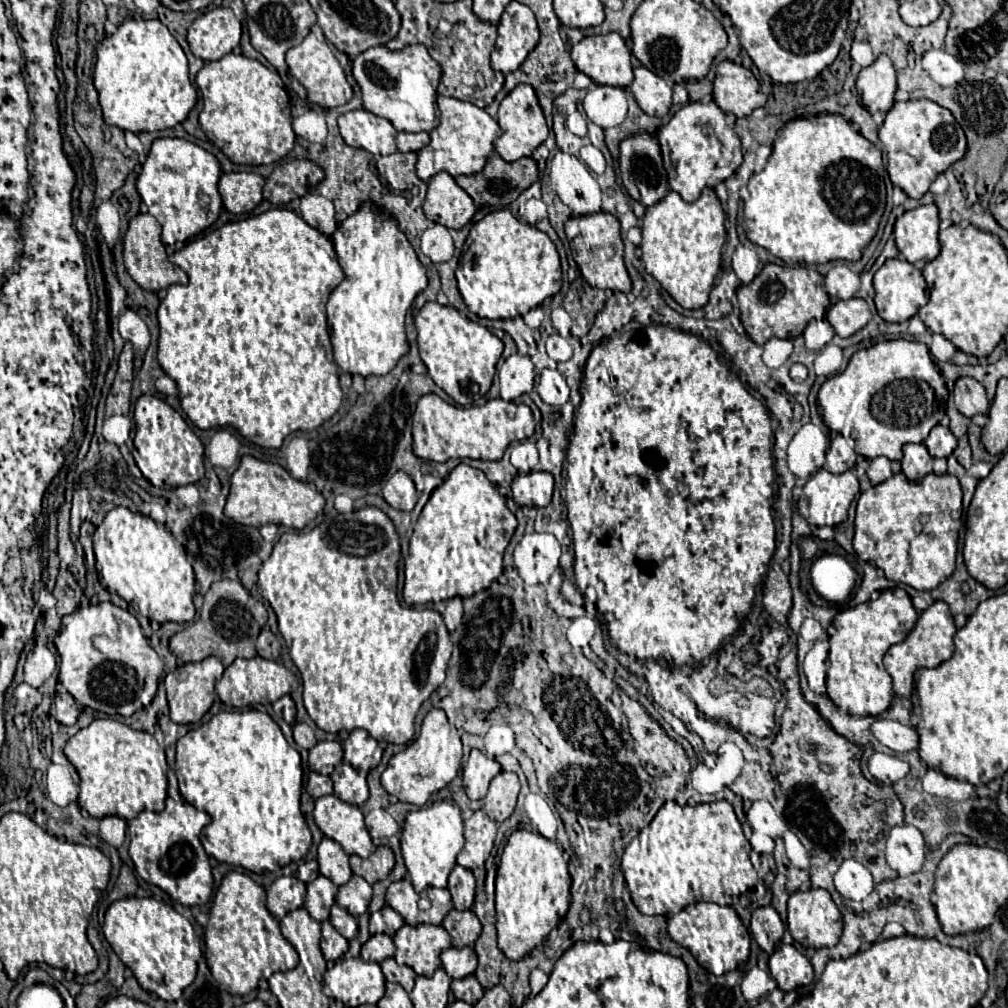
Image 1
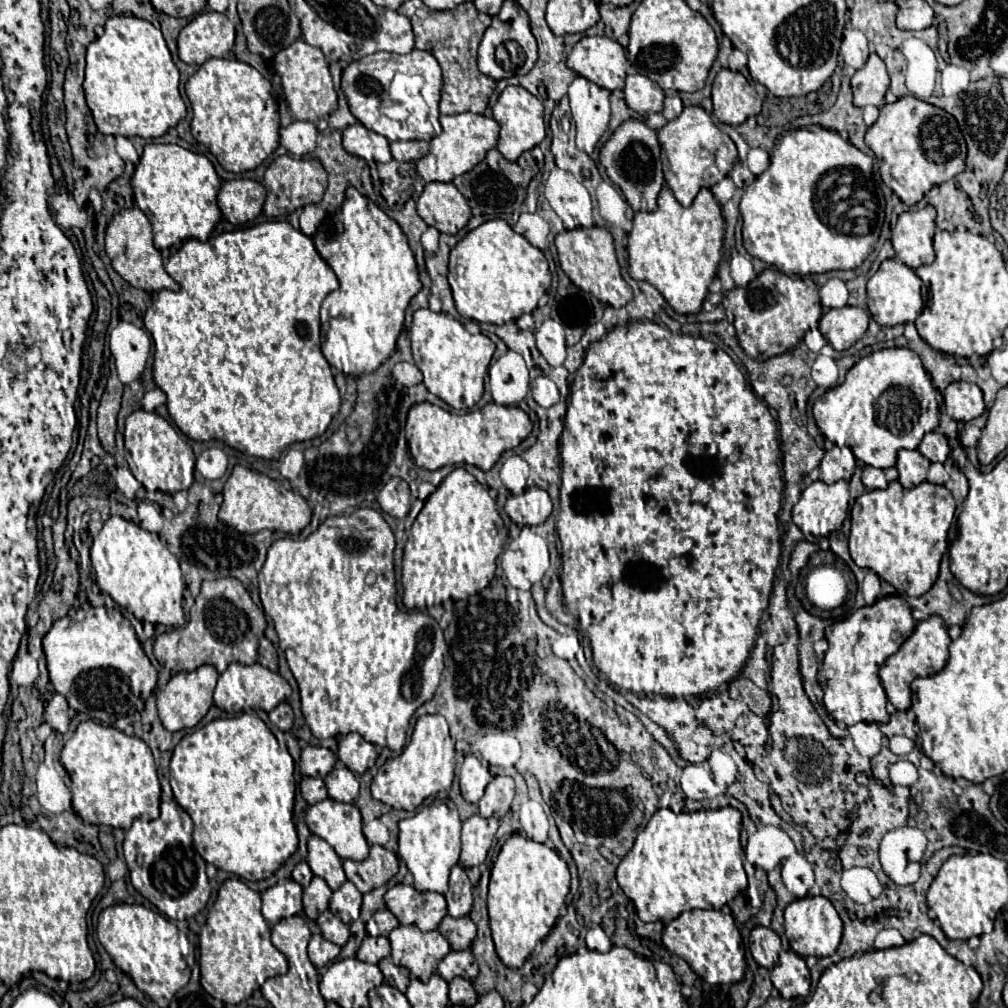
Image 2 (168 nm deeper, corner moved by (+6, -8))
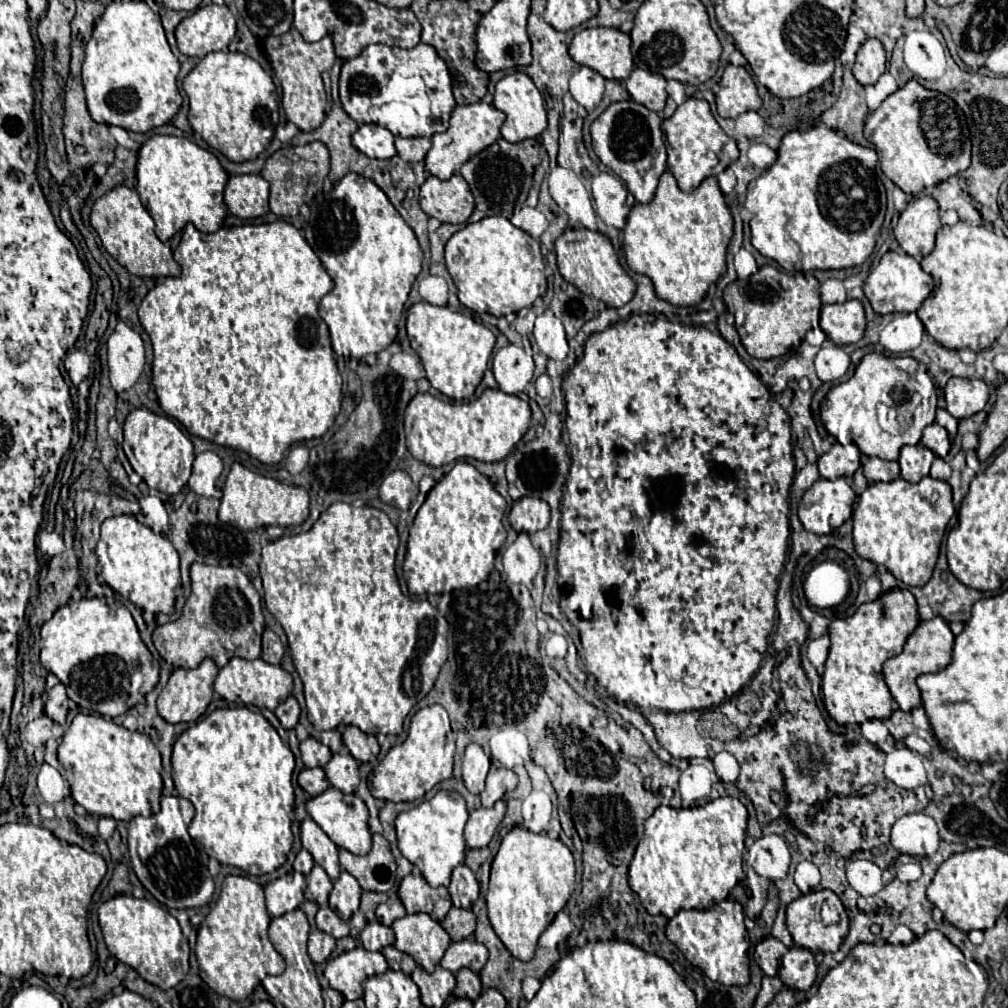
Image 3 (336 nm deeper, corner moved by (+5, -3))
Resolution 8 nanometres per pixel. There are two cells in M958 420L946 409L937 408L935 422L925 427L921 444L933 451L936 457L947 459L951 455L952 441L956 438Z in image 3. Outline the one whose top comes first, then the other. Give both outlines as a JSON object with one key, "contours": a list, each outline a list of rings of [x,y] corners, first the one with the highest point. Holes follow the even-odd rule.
{"contours":[[[[937,408],[935,422],[947,430],[947,434],[949,434],[951,440],[956,438],[958,432],[958,420],[956,417],[953,417],[953,415],[950,415],[946,409]]],[[[937,422],[931,423],[931,425],[925,427],[923,430],[923,436],[921,436],[921,444],[927,447],[930,451],[933,451],[936,457],[947,459],[947,453],[951,455],[952,441],[947,430]]]]}

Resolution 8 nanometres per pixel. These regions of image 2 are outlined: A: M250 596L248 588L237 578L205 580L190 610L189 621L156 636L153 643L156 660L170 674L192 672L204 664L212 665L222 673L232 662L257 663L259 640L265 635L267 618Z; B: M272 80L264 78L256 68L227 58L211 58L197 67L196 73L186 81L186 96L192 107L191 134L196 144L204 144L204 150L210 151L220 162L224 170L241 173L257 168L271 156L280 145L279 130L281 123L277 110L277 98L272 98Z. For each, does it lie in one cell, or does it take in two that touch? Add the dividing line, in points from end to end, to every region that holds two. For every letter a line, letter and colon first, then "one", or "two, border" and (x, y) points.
A: one
B: one

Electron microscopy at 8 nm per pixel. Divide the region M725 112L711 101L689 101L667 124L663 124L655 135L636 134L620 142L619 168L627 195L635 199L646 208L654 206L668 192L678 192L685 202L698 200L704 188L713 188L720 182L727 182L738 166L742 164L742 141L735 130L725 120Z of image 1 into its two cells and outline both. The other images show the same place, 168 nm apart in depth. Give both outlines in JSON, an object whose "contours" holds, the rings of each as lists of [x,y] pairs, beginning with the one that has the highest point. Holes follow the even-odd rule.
{"contours":[[[[713,100],[689,101],[655,133],[658,145],[660,145],[662,164],[667,173],[670,190],[678,192],[685,202],[691,203],[698,200],[704,188],[714,189],[720,182],[727,182],[739,168],[738,166],[743,163],[742,141],[739,140],[735,130],[724,121],[724,115],[725,112],[722,112],[722,109]]],[[[636,134],[620,142],[619,168],[627,195],[646,208],[654,206],[671,192],[667,173],[662,164],[662,153],[657,137],[650,134]]]]}

